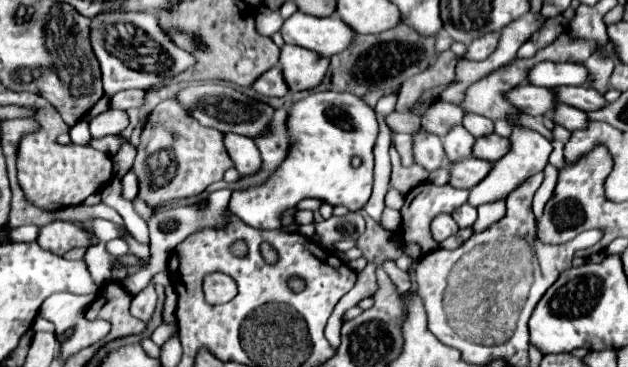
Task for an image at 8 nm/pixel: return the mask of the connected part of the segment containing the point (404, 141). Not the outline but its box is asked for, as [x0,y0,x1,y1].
[394,134,412,166]

